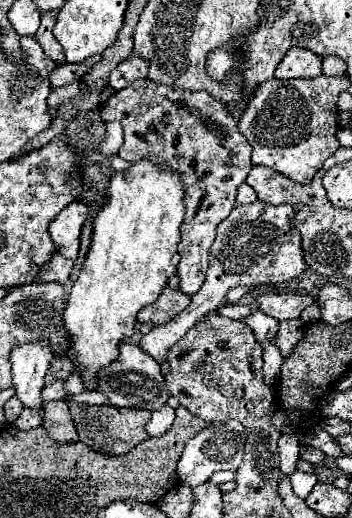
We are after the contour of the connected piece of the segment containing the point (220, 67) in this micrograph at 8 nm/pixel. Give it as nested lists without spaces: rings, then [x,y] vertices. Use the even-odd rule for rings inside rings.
[[[214,51],[212,55],[208,55],[208,73],[214,79],[224,79],[224,75],[234,67],[234,59],[230,53],[226,51]]]

